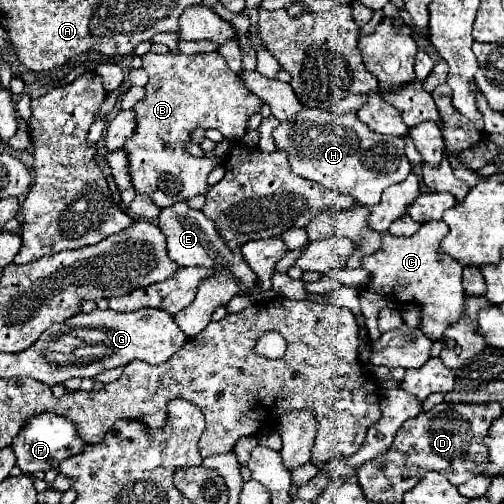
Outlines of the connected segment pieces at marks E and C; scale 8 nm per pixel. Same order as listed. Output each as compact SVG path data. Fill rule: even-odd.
M176 201L174 205L166 207L160 211L158 215L158 227L160 231L166 235L168 239L168 255L172 261L176 261L182 267L188 265L202 265L202 267L212 267L216 269L216 275L206 279L204 283L200 283L196 299L180 313L174 315L178 327L188 335L196 335L200 333L212 319L212 313L218 305L226 305L236 293L240 291L256 291L254 295L262 295L262 299L270 299L274 297L272 291L268 291L268 295L260 293L256 287L256 275L252 273L252 269L248 267L248 263L244 263L242 255L234 255L228 247L224 247L224 241L218 237L214 223L202 215L202 211L196 211L188 205L188 201Z
M428 221L422 223L420 229L410 237L396 239L386 233L378 253L362 259L362 267L372 273L372 279L368 287L360 293L360 297L366 297L368 291L372 291L386 299L396 299L400 303L418 303L422 307L420 327L434 341L438 341L444 331L452 323L456 323L460 315L464 315L466 307L466 295L462 289L462 265L438 253L440 241L446 235L448 225L444 221Z

